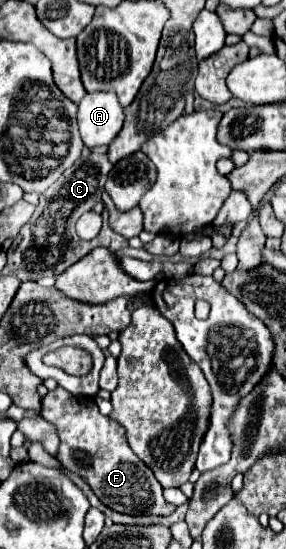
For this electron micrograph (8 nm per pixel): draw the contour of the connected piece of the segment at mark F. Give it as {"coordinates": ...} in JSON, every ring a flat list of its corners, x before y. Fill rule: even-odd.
{"coordinates":[[55,388,43,396,41,416,57,428,61,440,57,460,67,470,79,474,105,506,131,516,169,516,175,510,175,506,163,498,163,486,157,482,153,472,129,448,123,428,103,416,93,398,73,396,63,388]]}

